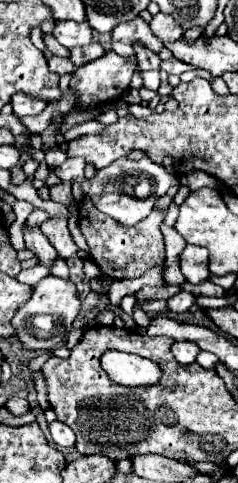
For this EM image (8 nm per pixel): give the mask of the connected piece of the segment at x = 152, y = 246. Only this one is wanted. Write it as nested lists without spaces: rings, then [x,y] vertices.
[[[83,200],[79,204],[79,228],[87,240],[89,256],[109,278],[139,278],[155,266],[165,266],[165,246],[161,234],[163,220],[165,220],[165,212],[155,208],[139,224],[131,228],[123,228],[119,222],[111,220],[111,216],[103,216],[91,204],[91,200]]]

